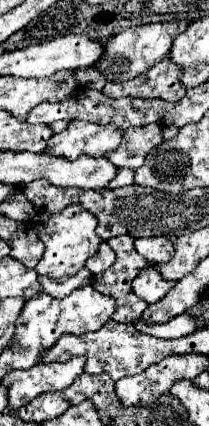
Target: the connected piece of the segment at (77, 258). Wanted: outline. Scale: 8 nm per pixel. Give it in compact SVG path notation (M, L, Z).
M68 205L58 215L54 213L54 215L48 215L44 219L42 217L36 219L34 225L38 229L38 237L46 245L44 257L36 265L36 271L40 275L62 277L62 275L78 273L84 267L84 263L98 253L98 247L102 243L102 239L96 235L96 225L98 225L96 217L90 211L82 209L82 205Z

